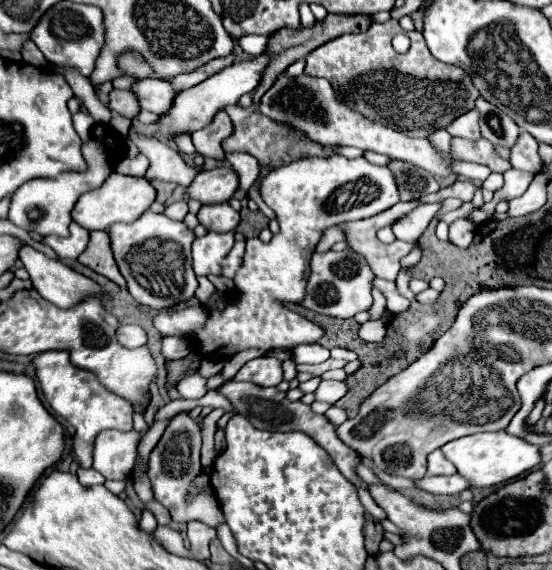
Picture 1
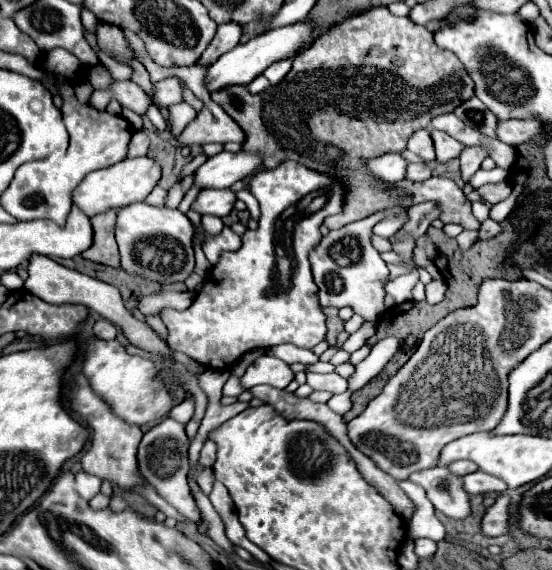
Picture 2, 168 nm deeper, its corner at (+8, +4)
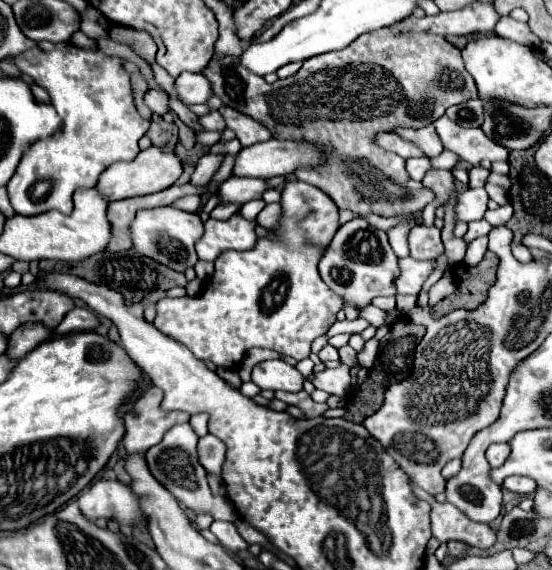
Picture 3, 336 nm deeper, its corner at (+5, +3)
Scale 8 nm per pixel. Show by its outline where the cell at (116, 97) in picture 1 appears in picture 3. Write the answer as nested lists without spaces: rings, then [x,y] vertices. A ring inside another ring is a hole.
[[[161,89],[147,91],[145,103],[151,107],[153,113],[159,113],[159,115],[165,115],[169,111],[169,95],[165,91],[161,91]]]

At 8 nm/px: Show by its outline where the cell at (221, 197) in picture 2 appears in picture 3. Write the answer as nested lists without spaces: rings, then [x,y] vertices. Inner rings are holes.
[[[229,177],[219,187],[219,193],[221,193],[223,203],[227,203],[227,201],[243,201],[243,203],[247,203],[251,199],[261,197],[267,189],[269,189],[267,179],[257,179],[257,177]]]

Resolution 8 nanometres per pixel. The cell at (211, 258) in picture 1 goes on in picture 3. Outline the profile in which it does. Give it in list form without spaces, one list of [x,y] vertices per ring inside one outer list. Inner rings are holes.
[[[225,203],[225,205],[217,207],[217,209],[213,209],[211,217],[213,217],[213,219],[227,219],[227,217],[231,217],[233,213],[237,213],[239,209],[241,209],[241,203],[239,203],[239,205],[237,205],[237,203]]]

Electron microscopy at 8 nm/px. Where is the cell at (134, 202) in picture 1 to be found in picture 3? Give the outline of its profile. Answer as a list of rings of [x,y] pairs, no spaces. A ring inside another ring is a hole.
[[[151,145],[149,149],[141,151],[139,157],[135,157],[133,161],[119,161],[119,163],[111,165],[111,169],[107,169],[107,173],[103,173],[103,177],[99,177],[97,189],[109,201],[137,197],[137,195],[149,195],[149,193],[157,193],[157,191],[171,187],[181,177],[181,173],[183,173],[183,161],[173,147]]]

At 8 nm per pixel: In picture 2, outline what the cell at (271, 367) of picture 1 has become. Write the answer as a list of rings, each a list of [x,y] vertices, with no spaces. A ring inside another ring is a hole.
[[[264,354],[248,366],[244,376],[240,378],[240,384],[244,388],[252,388],[256,384],[270,384],[270,386],[282,390],[288,386],[288,382],[292,378],[294,378],[294,374],[288,364],[284,364],[280,358]]]

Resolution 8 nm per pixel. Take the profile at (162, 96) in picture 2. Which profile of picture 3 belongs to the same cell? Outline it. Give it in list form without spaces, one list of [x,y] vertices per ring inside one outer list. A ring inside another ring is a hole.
[[[181,73],[175,79],[175,89],[179,91],[181,99],[185,103],[207,103],[207,99],[213,95],[211,83],[203,73]]]

